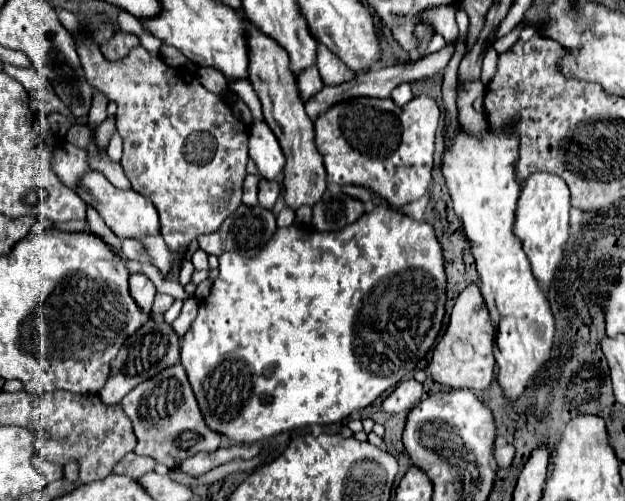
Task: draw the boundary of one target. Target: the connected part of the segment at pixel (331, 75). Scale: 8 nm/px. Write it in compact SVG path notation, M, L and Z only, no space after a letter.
M317 44L319 52L317 52L317 68L321 74L323 84L341 84L349 78L355 76L355 72L351 72L335 54L331 54L323 44Z

